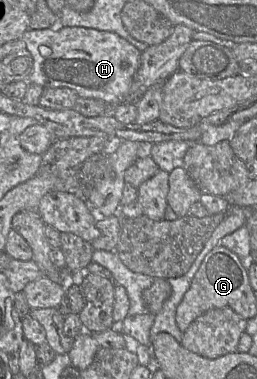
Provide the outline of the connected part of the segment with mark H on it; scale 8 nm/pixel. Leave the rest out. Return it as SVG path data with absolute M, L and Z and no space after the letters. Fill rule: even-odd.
M50 27L46 29L25 29L18 36L32 57L28 84L37 84L43 88L67 87L81 98L94 98L114 107L127 101L134 75L139 65L141 51L114 32L84 27ZM39 46L47 47L47 55L39 53Z

